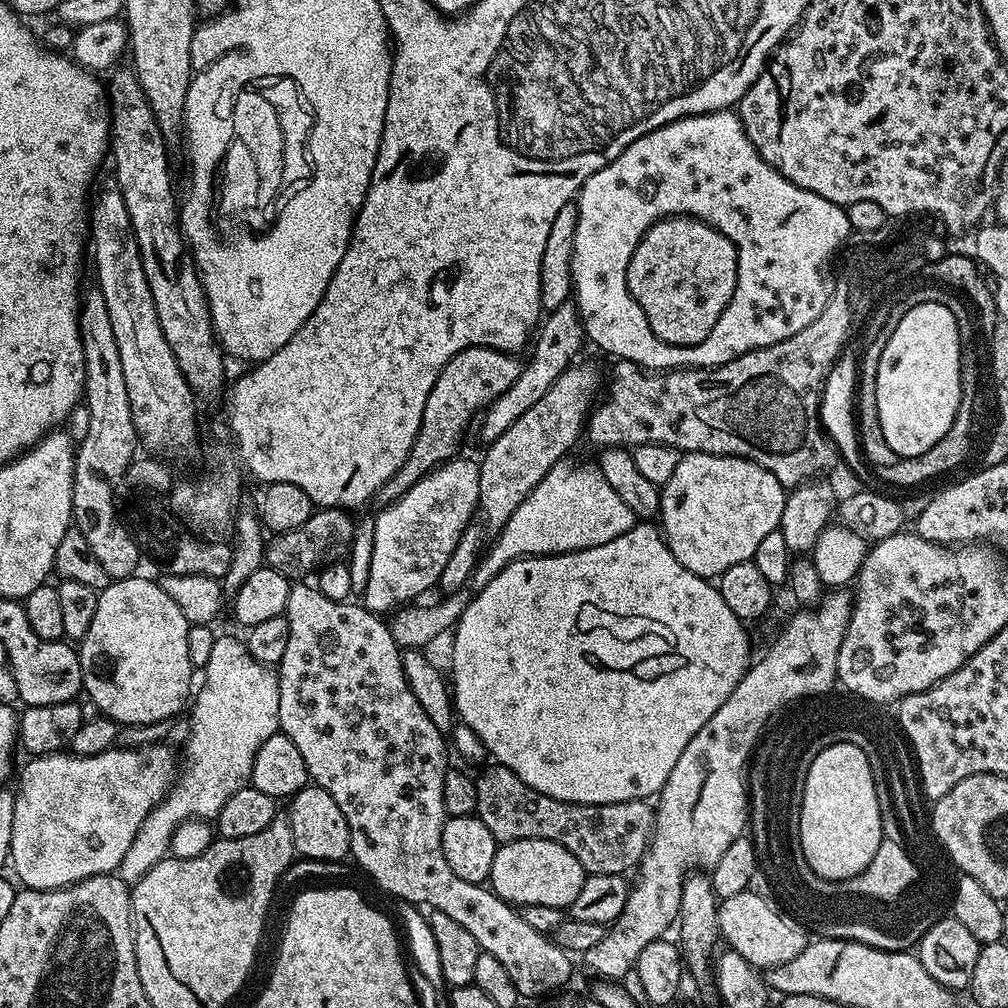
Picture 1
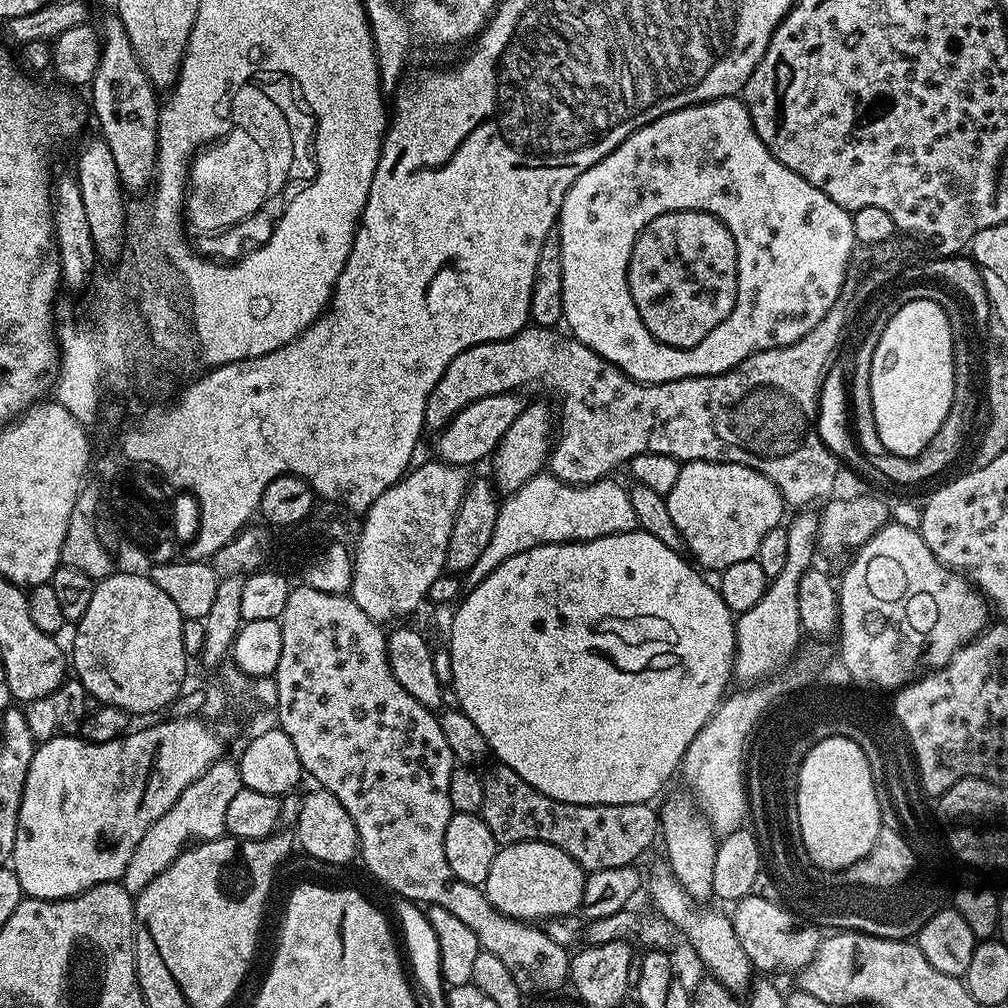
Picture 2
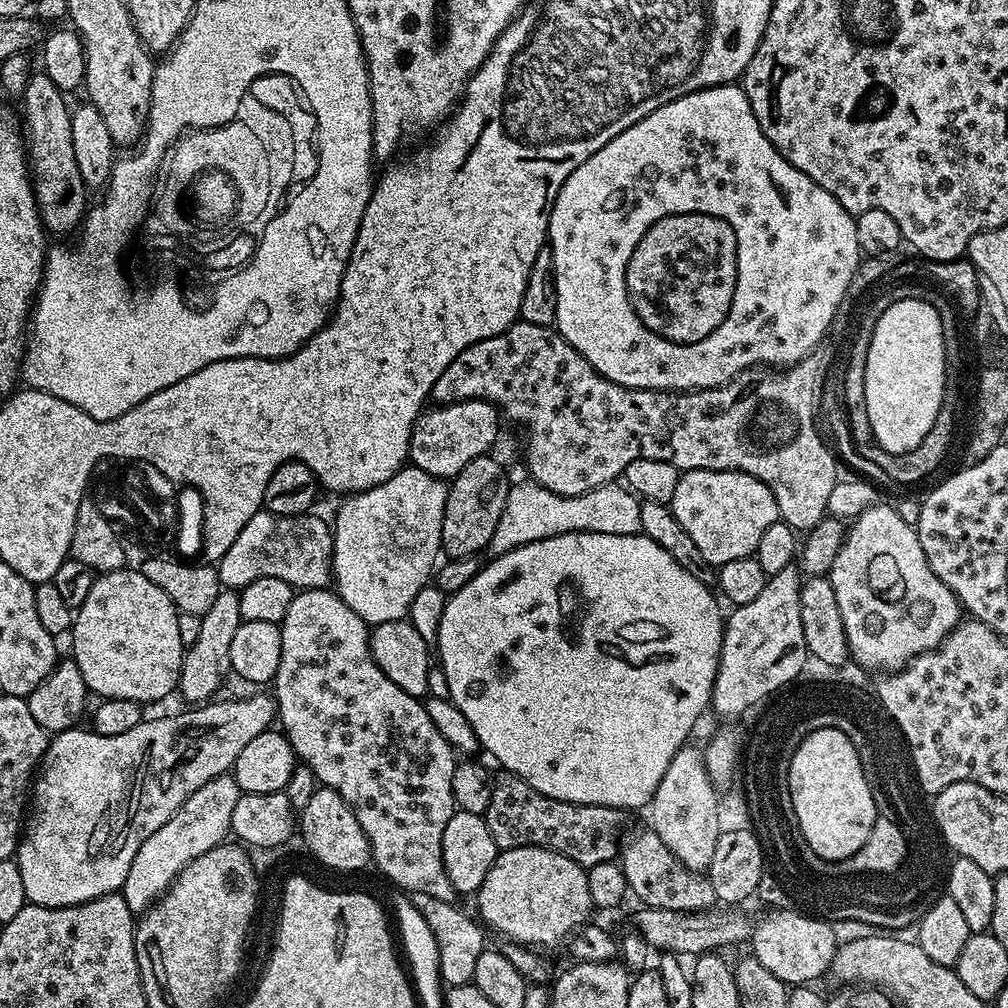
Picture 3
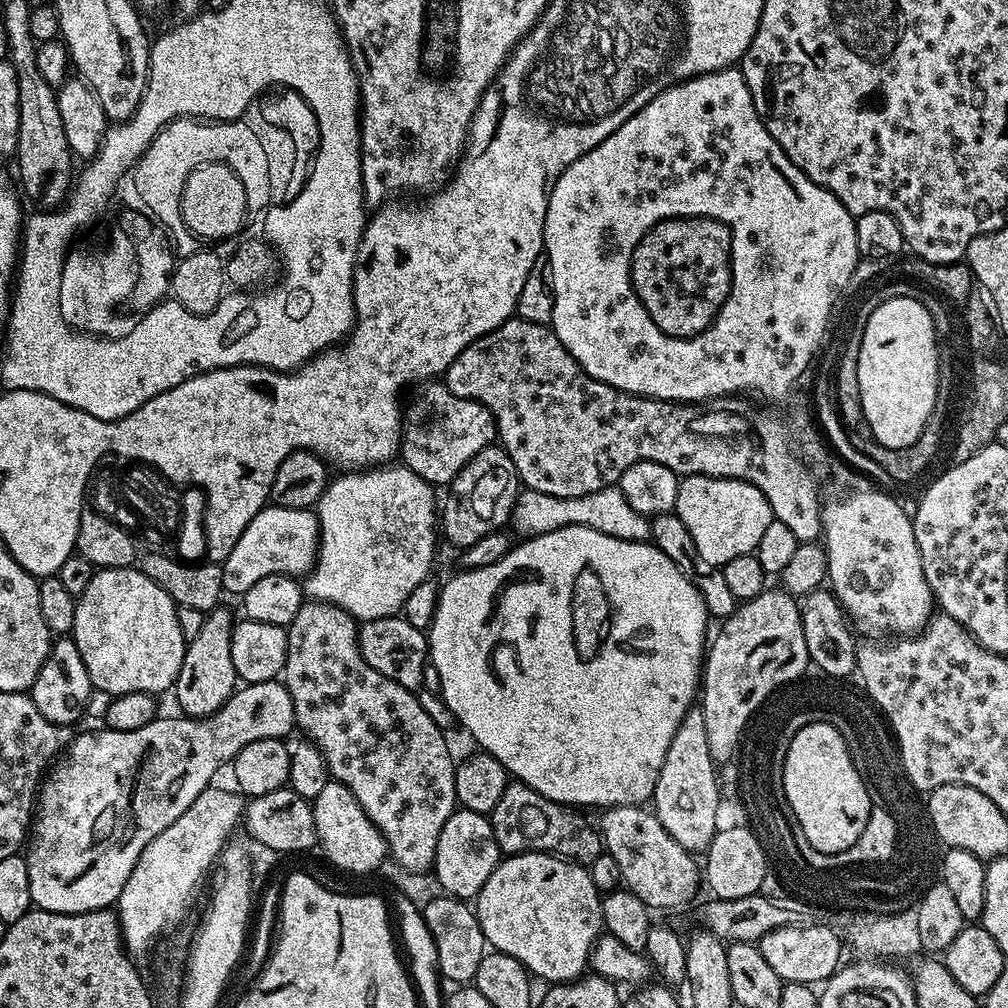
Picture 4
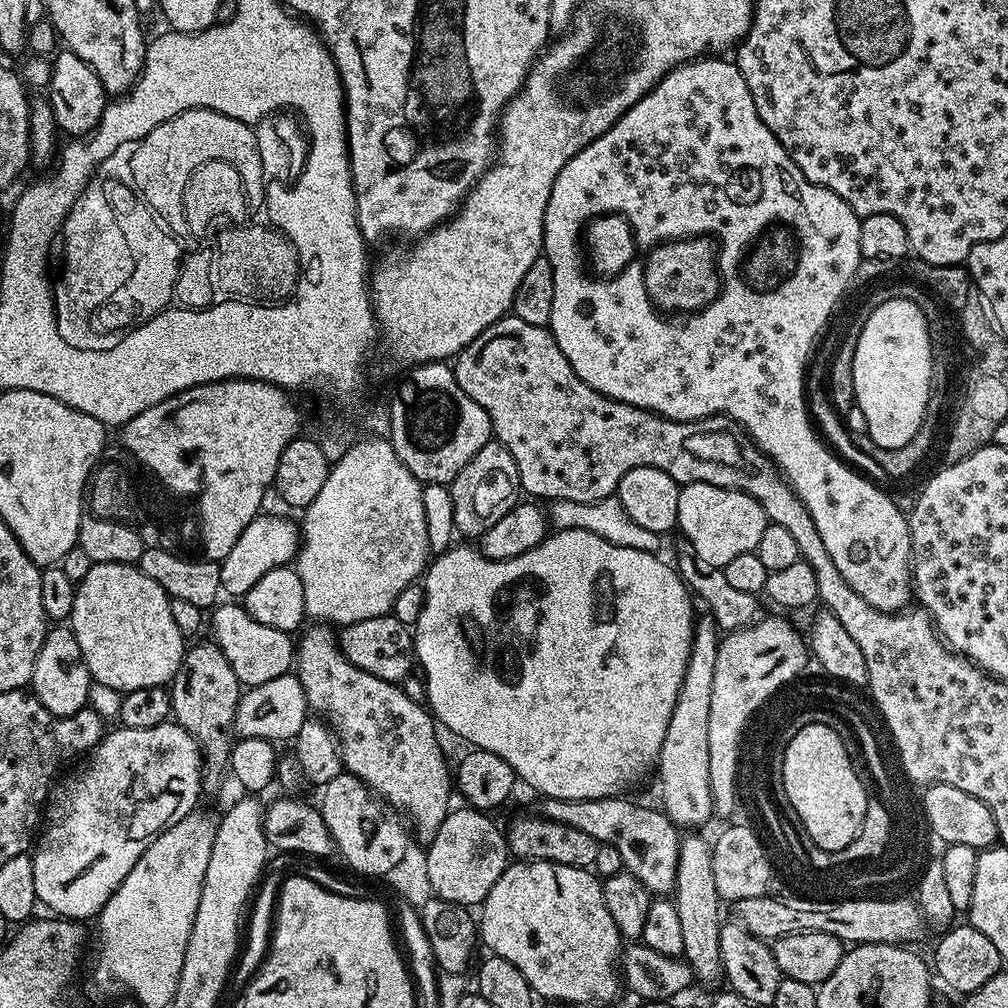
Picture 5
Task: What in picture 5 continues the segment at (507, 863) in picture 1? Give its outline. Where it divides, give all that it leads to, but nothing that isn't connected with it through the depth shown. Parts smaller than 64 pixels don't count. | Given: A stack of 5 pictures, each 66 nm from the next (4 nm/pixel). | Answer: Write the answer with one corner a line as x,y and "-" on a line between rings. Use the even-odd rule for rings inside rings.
525,860
509,863
504,873
490,886
490,894
486,894
483,904
478,908
478,940
481,945
488,947
487,951
498,958
506,958
506,962
518,966
522,978
531,986
533,993
544,1000
561,1000
564,1004
608,1004
622,991
622,976
618,971
618,961
622,953
622,937
614,918
610,918
610,910
606,910
603,883
595,871
587,868
575,868
565,864
555,864
545,860

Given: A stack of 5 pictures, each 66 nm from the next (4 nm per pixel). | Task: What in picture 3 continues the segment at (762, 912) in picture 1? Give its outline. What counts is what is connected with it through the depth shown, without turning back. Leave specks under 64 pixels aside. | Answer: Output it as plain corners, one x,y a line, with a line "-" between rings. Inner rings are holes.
795,907
780,908
777,912
768,912
759,921
755,921
750,937
751,955
758,958
758,962
762,962
762,966
766,966
766,970
770,970
770,974
774,974
774,978
778,978
789,986
808,986
816,980
820,975
827,973
832,965
832,958
838,947
838,939
836,940
836,932
831,923
827,920
819,919
811,914
805,914
803,911
797,910

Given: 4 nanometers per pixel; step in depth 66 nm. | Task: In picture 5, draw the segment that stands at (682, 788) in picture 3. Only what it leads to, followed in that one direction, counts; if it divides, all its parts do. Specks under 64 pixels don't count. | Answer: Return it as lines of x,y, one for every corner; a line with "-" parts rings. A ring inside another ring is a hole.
708,614
704,617
699,617
698,623
695,625
692,634
692,649
690,650
690,658
688,659
688,666
686,674
682,680
682,690
678,694
678,702
674,706
674,714
670,714
670,726
666,730
666,738
662,742
662,750
660,751
660,758
658,761
658,769
660,768
660,800
662,811
665,816
671,818
672,823
684,830
696,830
699,824
704,824
708,819
713,819
714,813
712,811
712,795
710,794
710,746
706,746
706,729
710,723
710,690
714,687
714,664
718,662
718,650
720,649
721,637
718,635
718,629
713,623
712,618

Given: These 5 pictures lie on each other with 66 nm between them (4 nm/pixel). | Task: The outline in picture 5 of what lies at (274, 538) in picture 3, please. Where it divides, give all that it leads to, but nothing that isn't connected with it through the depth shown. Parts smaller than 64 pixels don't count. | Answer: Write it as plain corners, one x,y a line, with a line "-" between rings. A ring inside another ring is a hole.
258,514
251,520
234,549
223,557
220,562
220,586
225,595
232,598
242,598
250,588
262,578
263,574
272,569
289,565
299,551
299,543
302,539
299,525
296,525
280,516
264,516

